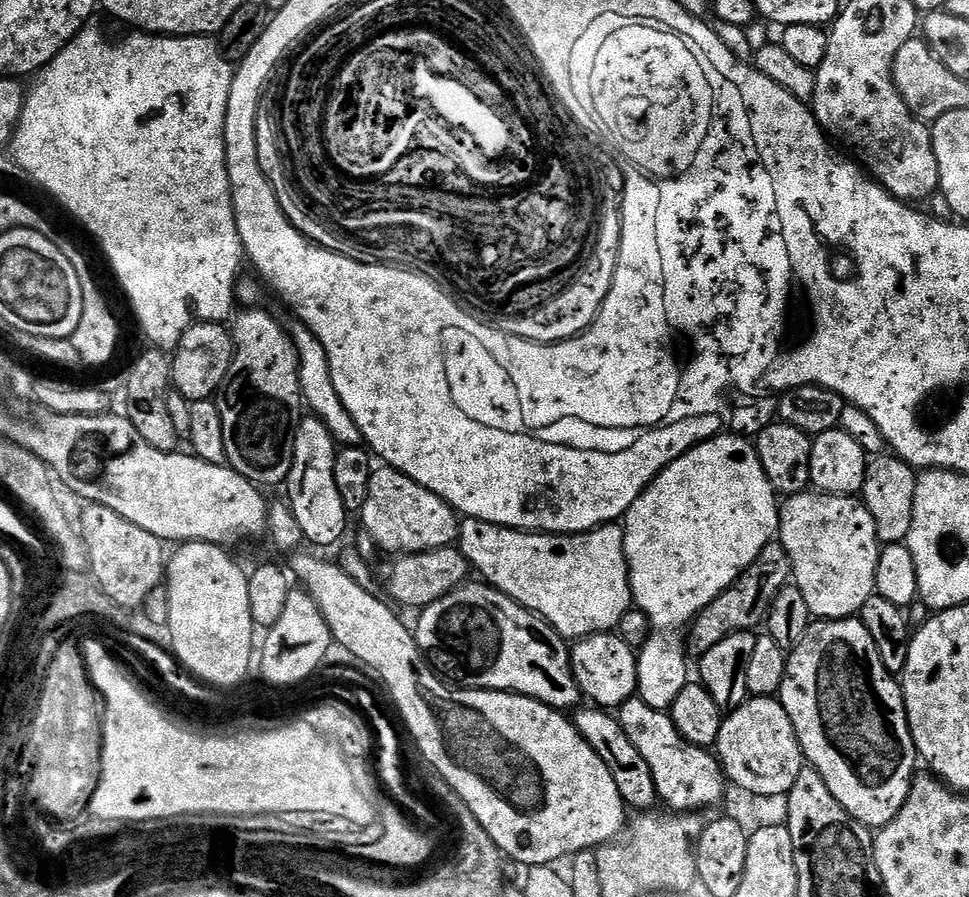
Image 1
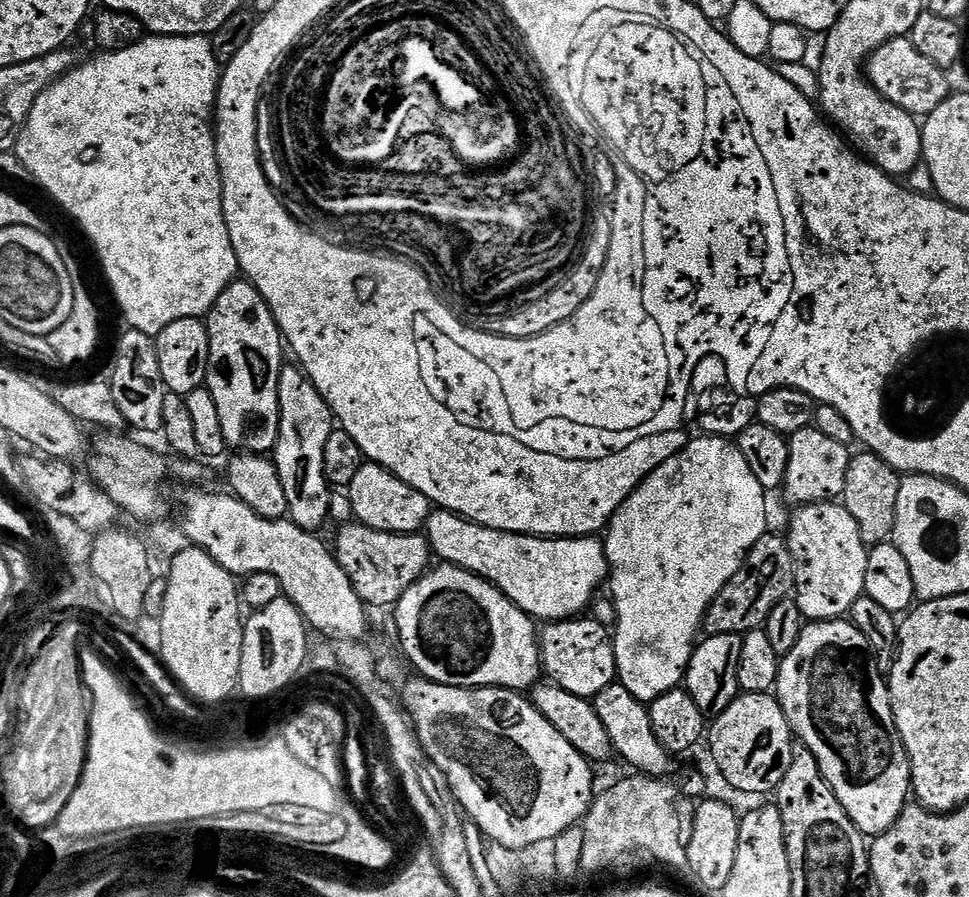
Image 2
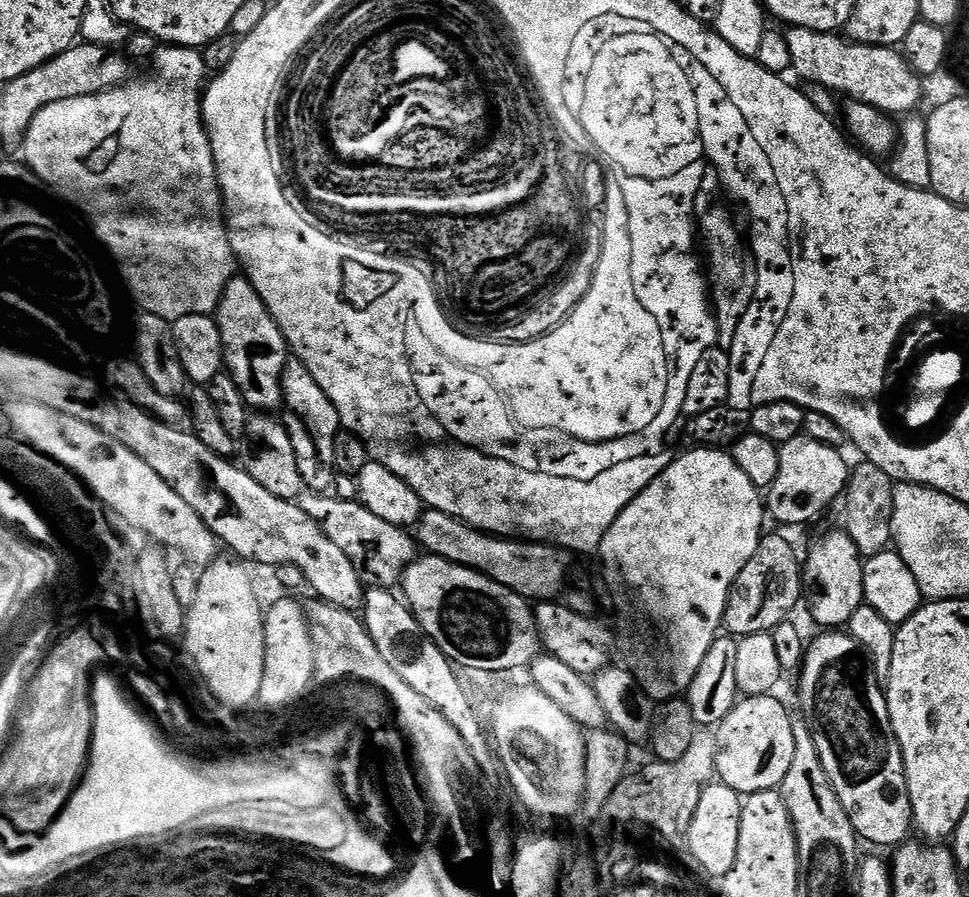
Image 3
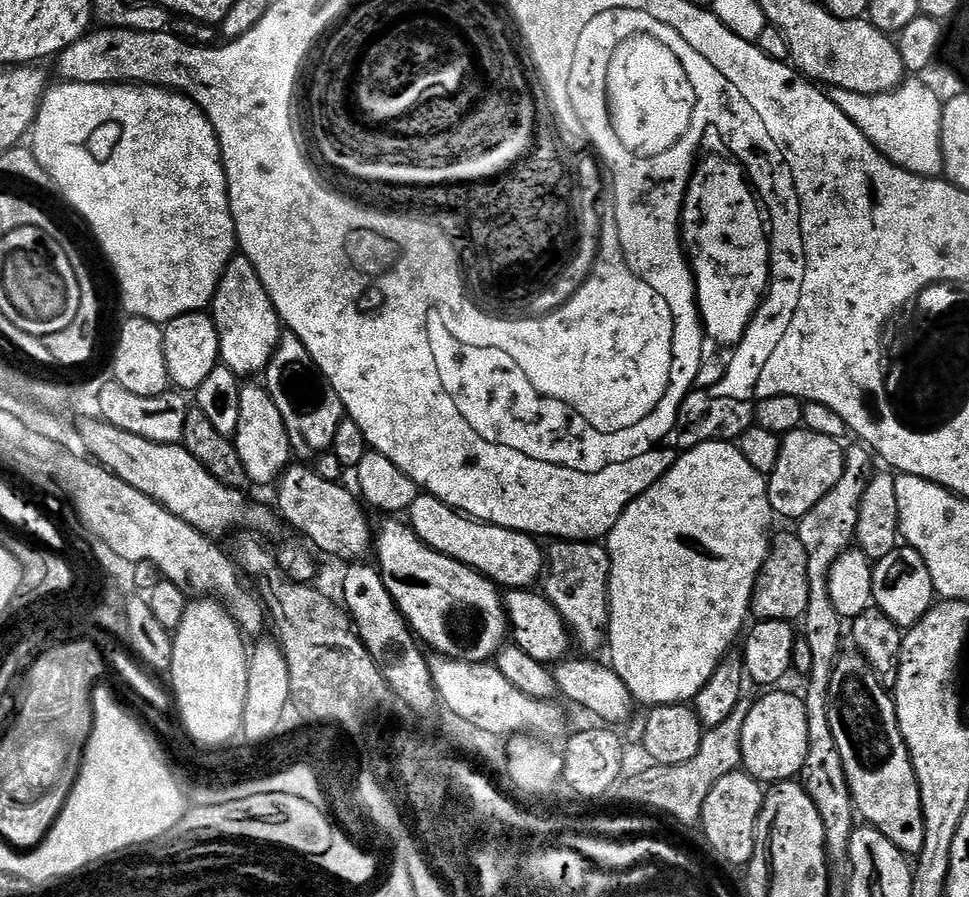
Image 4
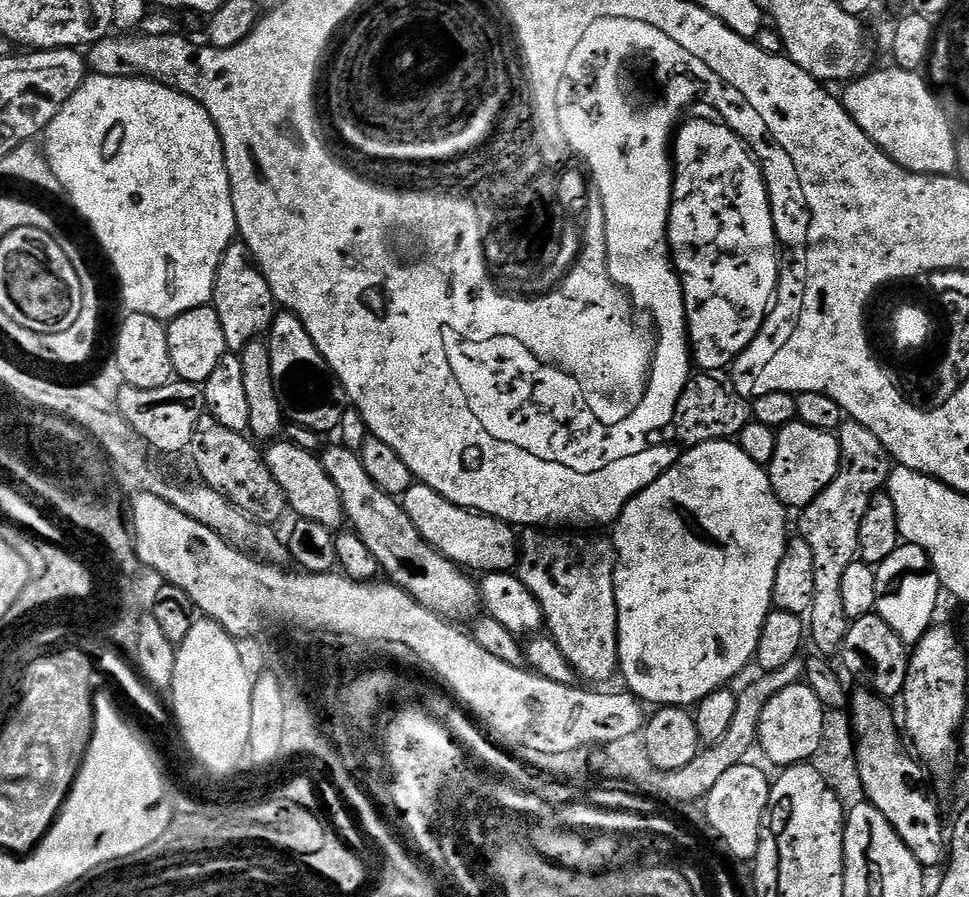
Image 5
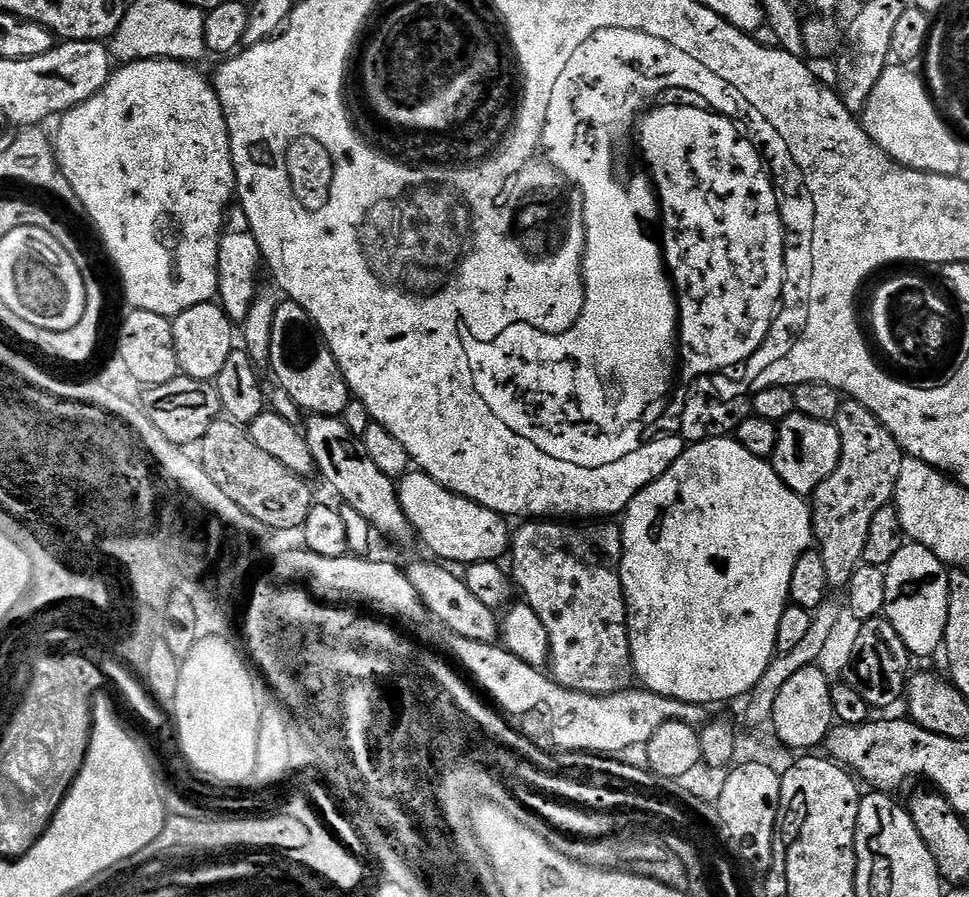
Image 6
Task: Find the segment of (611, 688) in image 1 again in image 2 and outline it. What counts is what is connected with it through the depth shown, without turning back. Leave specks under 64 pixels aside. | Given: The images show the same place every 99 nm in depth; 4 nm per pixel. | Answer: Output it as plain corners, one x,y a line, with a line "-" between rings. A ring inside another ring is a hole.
588,618
557,620
543,625
538,636
540,662
547,679
570,694
584,699
595,699
610,685
617,683
616,642
613,633
604,624

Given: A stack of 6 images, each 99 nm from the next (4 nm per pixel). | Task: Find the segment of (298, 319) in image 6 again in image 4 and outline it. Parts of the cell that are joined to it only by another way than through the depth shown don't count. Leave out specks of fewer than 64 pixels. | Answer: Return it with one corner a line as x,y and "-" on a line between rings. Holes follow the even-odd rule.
281,335
280,345
270,358
266,369
266,387
274,398
274,406
282,413
286,422
286,434
292,443
293,453
305,452
309,458
324,454
331,449
338,426
346,419
342,398
330,386
327,378
320,373
310,350
302,346
297,336

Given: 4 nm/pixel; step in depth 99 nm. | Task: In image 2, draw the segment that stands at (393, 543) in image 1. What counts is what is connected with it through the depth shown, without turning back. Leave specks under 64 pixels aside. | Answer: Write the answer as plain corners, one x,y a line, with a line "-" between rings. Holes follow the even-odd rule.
363,464
358,474
354,474
354,482
348,484
346,491
354,506
355,519
374,530
394,534
416,534
427,525
428,517
434,511
434,505
426,498
426,494
414,490
414,486
402,482
380,464

